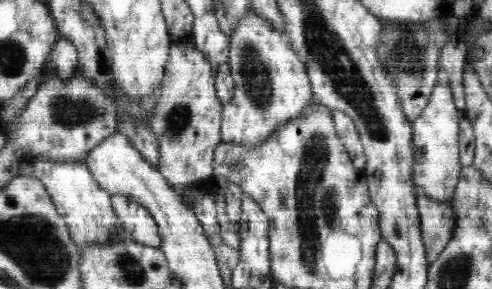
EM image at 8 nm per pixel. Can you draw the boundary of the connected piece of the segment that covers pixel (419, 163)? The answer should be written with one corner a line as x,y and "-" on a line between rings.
438,81
433,87
425,110
412,123
415,157
413,180
420,194
435,201
452,201
464,166
459,149
459,117
454,97
446,81

